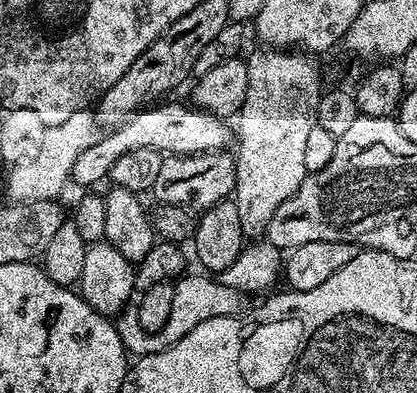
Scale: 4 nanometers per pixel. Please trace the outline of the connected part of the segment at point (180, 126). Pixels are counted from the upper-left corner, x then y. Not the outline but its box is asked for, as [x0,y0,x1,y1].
[72,104,229,188]

